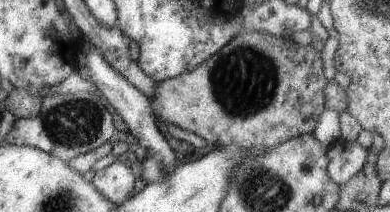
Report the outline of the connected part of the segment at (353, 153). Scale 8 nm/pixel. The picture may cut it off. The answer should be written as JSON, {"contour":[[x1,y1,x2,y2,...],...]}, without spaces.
{"contour":[[339,138,326,150,328,177,341,186,364,167,367,155,368,150,357,141]]}

